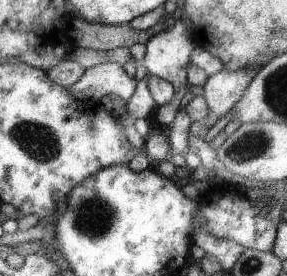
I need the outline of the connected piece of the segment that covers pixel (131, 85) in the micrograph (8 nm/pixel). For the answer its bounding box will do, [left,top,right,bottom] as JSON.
[70,61,137,102]

